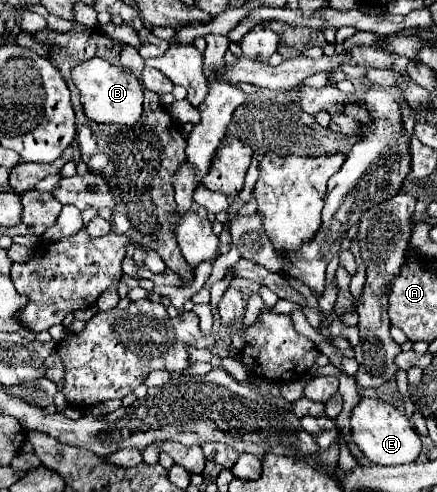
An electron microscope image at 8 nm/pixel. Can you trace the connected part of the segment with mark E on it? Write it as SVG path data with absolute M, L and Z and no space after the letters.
M364 397L352 411L350 417L350 431L352 441L358 445L358 449L368 457L374 465L404 465L412 463L420 455L420 435L414 431L414 425L410 423L404 413L400 413L394 405L382 403L378 399Z

